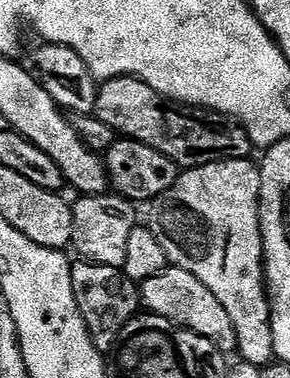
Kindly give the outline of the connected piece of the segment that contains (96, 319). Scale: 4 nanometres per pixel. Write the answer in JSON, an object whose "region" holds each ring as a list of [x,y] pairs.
{"region":[[[77,259],[72,265],[72,281],[74,298],[92,336],[92,345],[102,354],[111,353],[116,347],[120,331],[136,319],[141,311],[138,285],[121,269],[91,264],[90,261],[82,259]]]}

